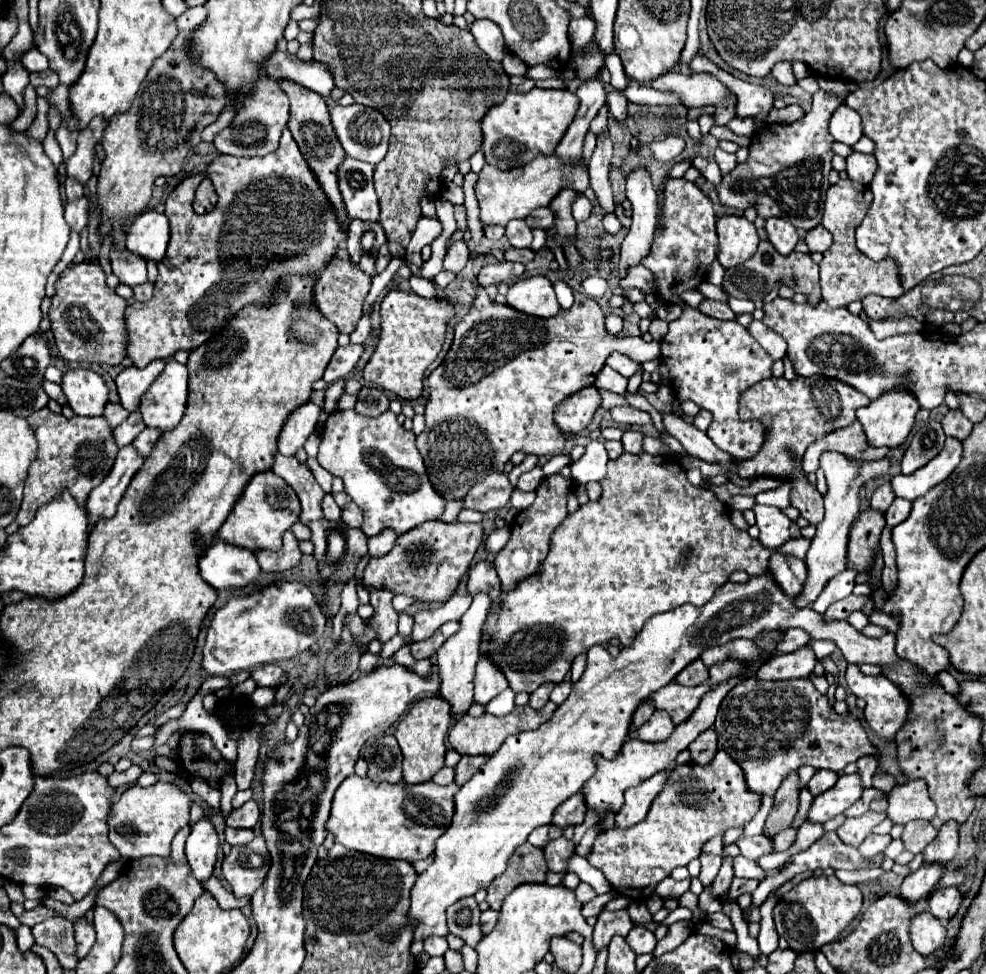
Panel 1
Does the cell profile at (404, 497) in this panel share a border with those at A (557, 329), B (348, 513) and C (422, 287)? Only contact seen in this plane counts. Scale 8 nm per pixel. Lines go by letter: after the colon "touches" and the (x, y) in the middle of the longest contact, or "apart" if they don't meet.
A: touches (426, 471)
B: touches (361, 511)
C: apart

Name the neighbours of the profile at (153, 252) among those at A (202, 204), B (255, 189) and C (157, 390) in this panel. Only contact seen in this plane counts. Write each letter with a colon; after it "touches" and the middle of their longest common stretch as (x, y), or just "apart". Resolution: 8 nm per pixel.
A: apart
B: touches (169, 237)
C: apart

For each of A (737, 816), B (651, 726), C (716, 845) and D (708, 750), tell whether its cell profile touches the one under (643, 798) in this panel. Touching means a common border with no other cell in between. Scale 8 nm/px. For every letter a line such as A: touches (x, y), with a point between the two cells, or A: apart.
A: touches (647, 810)
B: apart
C: apart
D: apart

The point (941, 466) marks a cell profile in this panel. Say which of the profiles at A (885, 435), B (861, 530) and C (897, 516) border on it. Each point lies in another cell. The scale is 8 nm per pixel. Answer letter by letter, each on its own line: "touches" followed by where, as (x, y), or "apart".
A: apart
B: apart
C: touches (904, 498)

